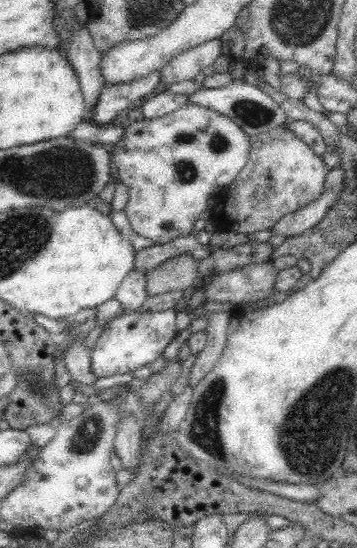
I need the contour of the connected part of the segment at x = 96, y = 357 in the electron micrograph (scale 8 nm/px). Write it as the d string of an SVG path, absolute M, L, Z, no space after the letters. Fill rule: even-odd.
M175 309L164 312L145 311L125 313L114 318L109 326L99 335L90 351L91 373L95 379L114 374L131 373L135 368L153 363L161 357L167 344L179 333L175 327Z

